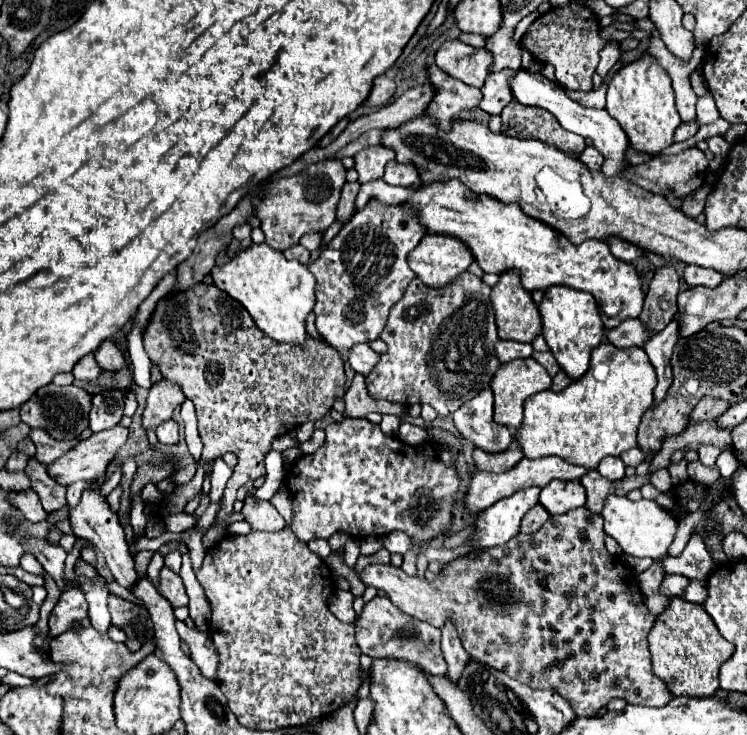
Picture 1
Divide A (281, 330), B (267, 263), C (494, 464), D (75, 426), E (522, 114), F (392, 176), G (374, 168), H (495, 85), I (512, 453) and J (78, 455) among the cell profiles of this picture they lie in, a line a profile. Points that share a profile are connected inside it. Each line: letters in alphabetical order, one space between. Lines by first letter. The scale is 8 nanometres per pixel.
A B
C I
D
E
F
G
H
J

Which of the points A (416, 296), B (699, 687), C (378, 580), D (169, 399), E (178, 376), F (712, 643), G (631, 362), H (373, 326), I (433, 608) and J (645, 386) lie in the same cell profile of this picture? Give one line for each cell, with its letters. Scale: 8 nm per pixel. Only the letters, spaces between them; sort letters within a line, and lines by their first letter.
A
B F
C I
D
E
G J
H

